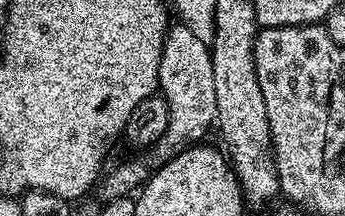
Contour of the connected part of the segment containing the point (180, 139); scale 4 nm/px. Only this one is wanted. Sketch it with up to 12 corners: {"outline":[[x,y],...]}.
{"outline":[[170,25],[159,60],[167,132],[104,175],[132,195],[217,121],[211,46]]}

